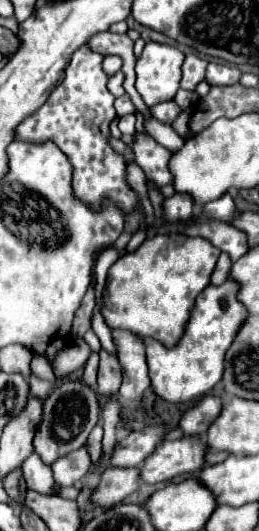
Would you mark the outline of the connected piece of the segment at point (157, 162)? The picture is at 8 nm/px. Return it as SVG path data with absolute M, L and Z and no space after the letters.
M137 133L137 141L131 147L135 153L135 161L143 167L145 175L149 175L155 183L161 187L173 181L173 173L169 169L171 151L167 151L163 145L159 145L153 137Z

